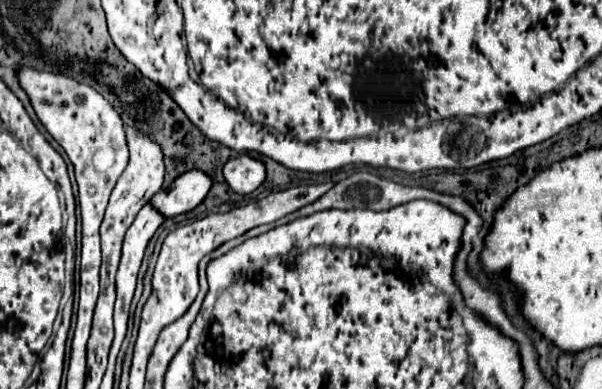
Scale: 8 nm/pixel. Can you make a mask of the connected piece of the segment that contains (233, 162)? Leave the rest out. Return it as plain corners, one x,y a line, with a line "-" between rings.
240,155
240,157
226,161
226,165
222,167
222,175
234,193
248,195
264,183
266,167
264,163
256,161
254,157

